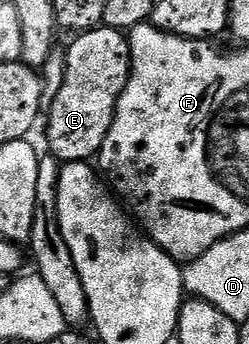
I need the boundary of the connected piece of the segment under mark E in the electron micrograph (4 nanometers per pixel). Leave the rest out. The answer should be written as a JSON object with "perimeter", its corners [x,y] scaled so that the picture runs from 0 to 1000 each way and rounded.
{"perimeter":[[[382,76],[301,105],[313,108],[285,122],[281,140],[261,142],[257,250],[241,250],[241,273],[225,273],[217,294],[193,305],[185,407],[201,416],[197,439],[237,468],[361,471],[373,453],[382,462],[406,445],[418,401],[434,401],[434,378],[458,352],[474,288],[522,224],[522,122],[510,96],[422,76]]]}

